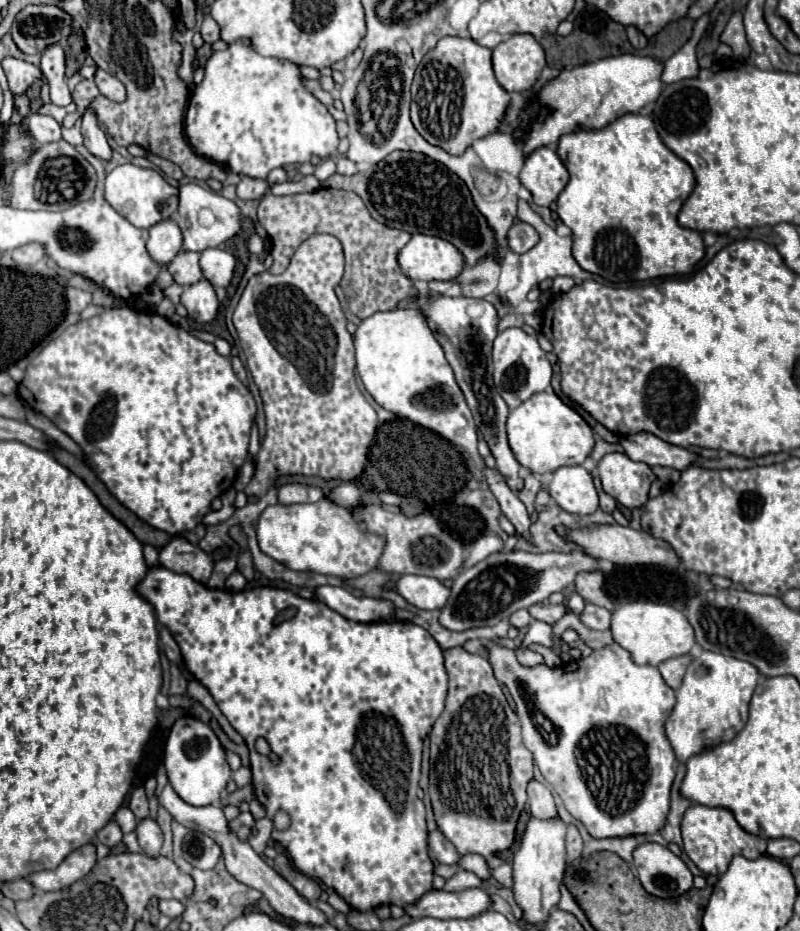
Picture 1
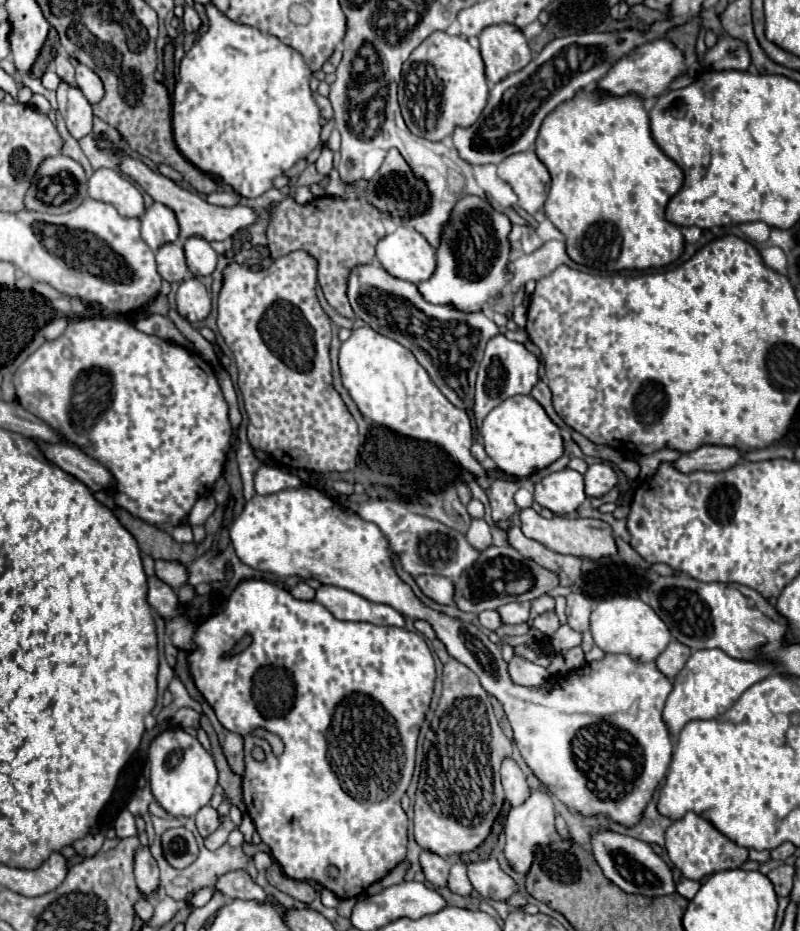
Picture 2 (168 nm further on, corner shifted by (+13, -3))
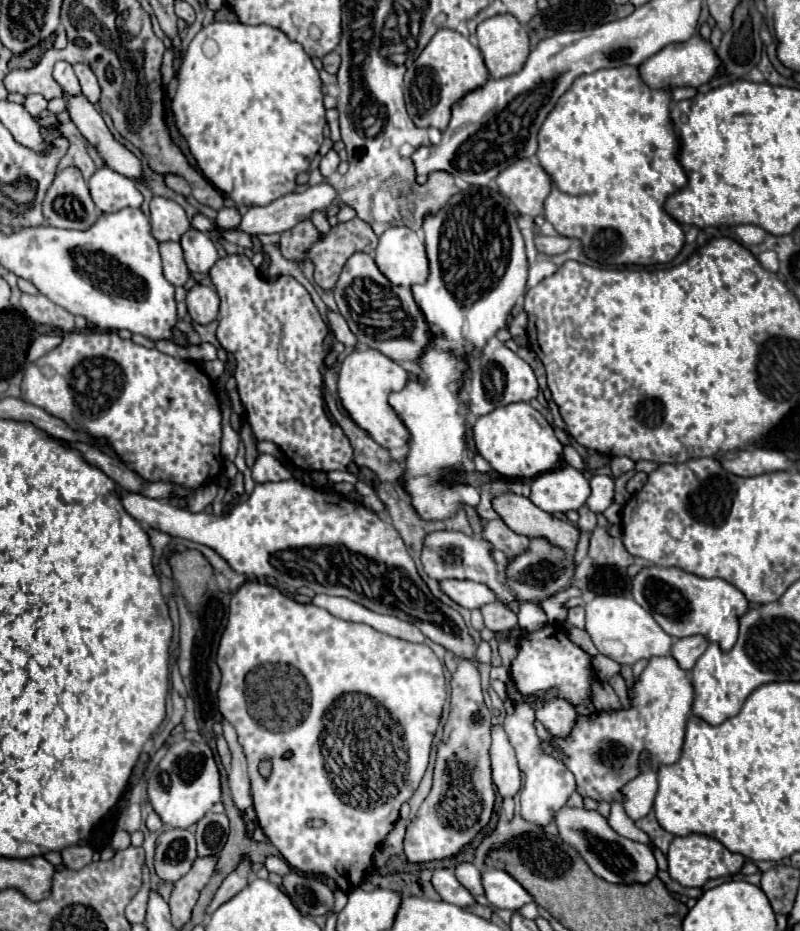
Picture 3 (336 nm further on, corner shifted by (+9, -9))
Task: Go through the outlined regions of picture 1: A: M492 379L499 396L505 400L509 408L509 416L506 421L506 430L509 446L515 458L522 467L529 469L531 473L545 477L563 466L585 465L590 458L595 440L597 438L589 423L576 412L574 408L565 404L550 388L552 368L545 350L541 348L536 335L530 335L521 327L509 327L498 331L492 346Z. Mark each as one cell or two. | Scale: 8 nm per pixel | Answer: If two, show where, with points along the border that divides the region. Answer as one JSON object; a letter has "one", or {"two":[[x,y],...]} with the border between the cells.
{"A":{"two":[[550,388],[534,393],[510,411]]}}

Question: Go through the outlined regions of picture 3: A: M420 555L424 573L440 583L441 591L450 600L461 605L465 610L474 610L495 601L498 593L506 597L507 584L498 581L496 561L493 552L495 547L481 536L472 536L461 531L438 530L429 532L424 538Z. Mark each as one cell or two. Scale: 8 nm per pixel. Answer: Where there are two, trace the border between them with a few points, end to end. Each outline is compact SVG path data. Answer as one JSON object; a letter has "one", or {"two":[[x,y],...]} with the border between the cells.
{"A":{"two":[[438,581],[444,578],[469,579],[484,584],[494,594]]}}

